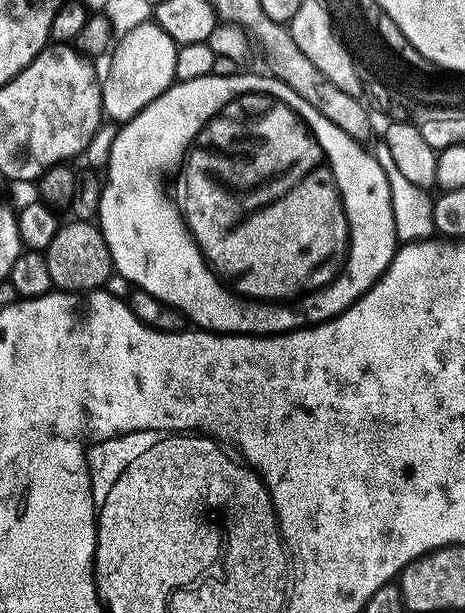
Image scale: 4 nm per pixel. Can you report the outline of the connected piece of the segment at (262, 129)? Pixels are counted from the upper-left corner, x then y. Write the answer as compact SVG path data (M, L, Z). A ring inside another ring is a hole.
M238 71L237 73L231 75L227 78L219 78L215 76L207 76L203 79L191 79L190 81L177 81L176 83L170 85L169 89L167 91L163 91L163 95L161 96L160 101L152 101L151 103L147 103L147 107L143 107L143 111L139 111L139 115L135 115L127 122L124 122L120 126L121 129L117 133L117 138L113 141L113 146L110 147L109 153L107 152L107 168L104 170L103 173L103 184L101 187L101 211L99 214L99 228L101 230L101 234L105 237L105 242L107 243L107 247L111 251L111 259L113 260L113 267L114 270L118 274L122 273L123 276L126 277L127 280L130 281L130 286L136 287L138 289L142 289L145 293L149 293L154 297L155 299L159 299L164 303L164 305L170 305L171 308L176 309L178 313L184 315L190 322L193 321L195 324L194 326L200 327L202 330L205 331L212 331L215 333L219 333L222 335L272 335L275 333L288 333L290 329L300 329L306 325L317 325L321 321L330 321L332 317L337 317L343 310L349 306L351 303L355 303L360 297L362 297L363 294L369 288L372 287L372 285L375 284L375 282L382 277L385 274L385 268L388 267L388 265L391 263L391 259L393 258L393 254L397 252L399 247L377 247L377 245L371 245L371 243L399 243L397 236L395 235L395 227L369 227L369 225L377 225L377 219L390 219L390 221L385 221L385 223L395 223L395 219L391 215L391 211L387 211L387 213L359 213L359 215L347 215L347 211L343 209L339 209L337 205L335 205L335 199L333 199L333 191L327 187L327 183L315 183L315 179L311 179L311 181L307 181L301 189L297 189L297 191L291 191L291 193L281 193L281 195L287 195L285 199L281 202L271 203L270 201L263 201L263 203L259 203L259 208L256 209L256 211L252 213L247 213L243 215L242 217L236 218L233 225L211 225L209 223L209 217L205 217L205 211L201 209L201 201L195 205L195 207L189 207L189 219L191 221L188 221L188 223L179 223L177 222L177 216L174 215L173 217L173 225L169 225L169 213L173 213L172 207L167 207L167 202L164 201L163 198L158 197L159 193L159 182L157 182L157 172L161 169L166 169L167 172L169 172L169 164L178 164L181 161L181 149L185 149L185 145L181 145L181 141L189 141L189 137L193 137L193 133L197 133L197 125L201 125L201 121L205 121L205 117L209 117L209 113L213 113L213 109L217 109L217 105L221 105L221 101L225 101L225 97L233 97L233 93L241 93L241 89L265 89L267 90L267 95L265 97L265 115L257 115L257 161L335 161L335 165L331 165L331 168L335 170L335 176L339 178L341 183L345 183L345 169L343 169L343 161L369 161L374 154L370 152L369 149L365 149L363 147L362 142L356 141L355 139L351 139L351 135L347 135L347 131L339 131L339 127L335 127L335 123L331 123L331 119L327 119L323 115L319 115L319 111L315 111L315 107L311 107L311 103L307 103L304 99L304 97L301 96L301 94L297 93L295 90L292 89L290 85L285 84L283 81L278 81L276 77L272 75L266 75L264 77L261 73L244 73L245 71ZM269 225L297 225L297 229L293 229L293 237L285 237L285 245L281 245L281 249L293 249L293 253L301 253L301 257L285 257L285 261L289 261L289 265L285 265L285 269L293 269L293 261L301 261L301 273L305 273L305 225L353 225L353 245L349 245L349 269L345 269L345 277L341 277L341 281L337 281L337 285L333 285L333 289L325 289L325 293L317 292L317 293L269 293ZM200 237L214 237L214 241L205 241L201 245Z

